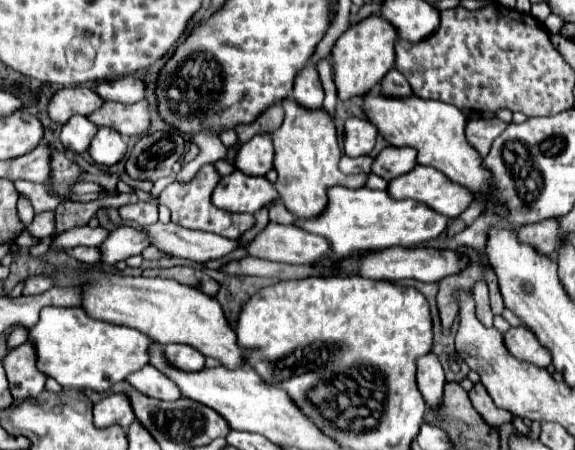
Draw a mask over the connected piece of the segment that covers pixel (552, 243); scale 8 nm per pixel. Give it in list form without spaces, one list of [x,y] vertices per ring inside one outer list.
[[[543,219],[537,223],[529,223],[519,229],[519,239],[537,247],[541,253],[551,255],[557,249],[559,239],[559,221],[557,219]]]

